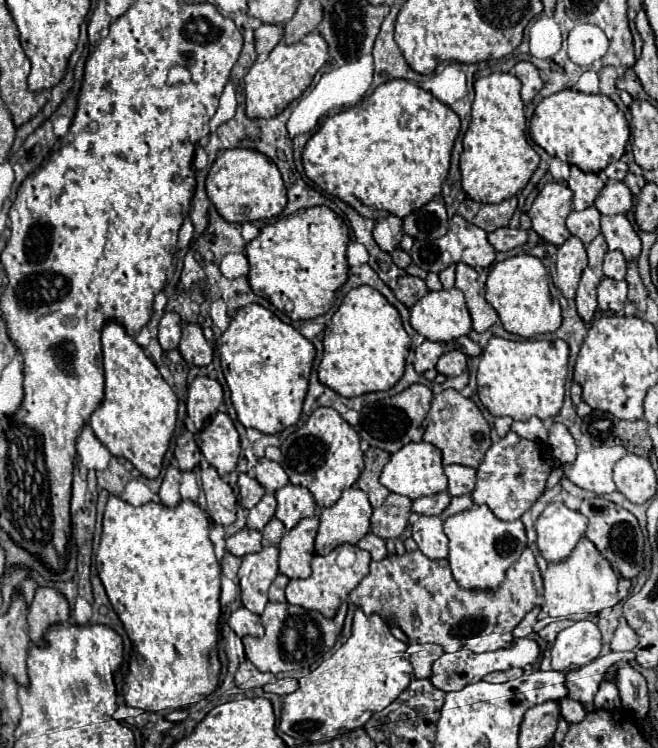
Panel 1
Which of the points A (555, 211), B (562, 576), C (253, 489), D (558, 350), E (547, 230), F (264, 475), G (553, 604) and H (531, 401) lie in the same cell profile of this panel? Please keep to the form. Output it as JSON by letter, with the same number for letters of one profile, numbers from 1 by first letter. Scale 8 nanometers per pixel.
{"A":1,"B":2,"C":3,"D":4,"E":1,"F":5,"G":2,"H":4}

